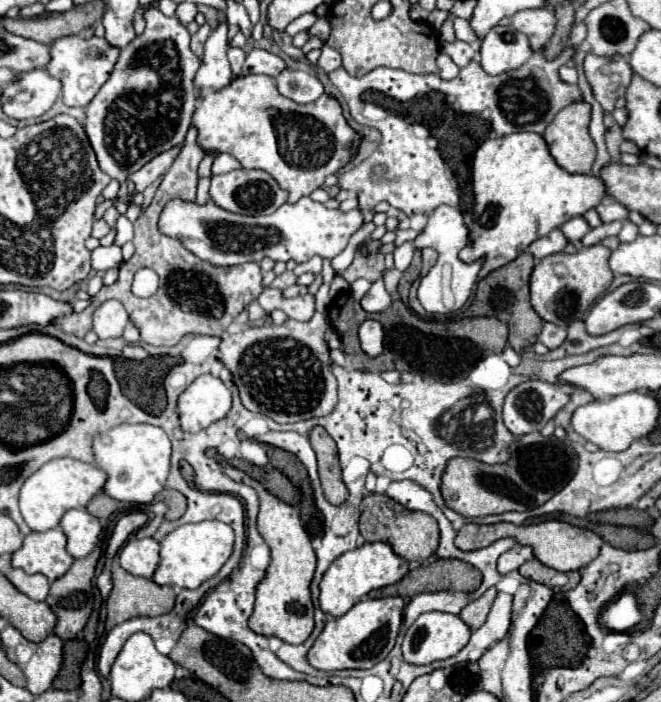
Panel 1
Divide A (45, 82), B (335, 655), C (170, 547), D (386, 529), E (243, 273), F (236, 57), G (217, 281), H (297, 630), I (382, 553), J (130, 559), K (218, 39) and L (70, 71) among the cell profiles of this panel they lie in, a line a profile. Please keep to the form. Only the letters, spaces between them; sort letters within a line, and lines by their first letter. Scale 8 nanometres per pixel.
A
B
C
D
E G
F
H
I
J
K
L

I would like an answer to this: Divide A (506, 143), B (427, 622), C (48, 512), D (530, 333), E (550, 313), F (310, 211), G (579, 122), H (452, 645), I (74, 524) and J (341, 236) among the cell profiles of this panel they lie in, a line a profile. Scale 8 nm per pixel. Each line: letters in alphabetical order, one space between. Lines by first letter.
A
B H
C
D
E
F J
G
I

